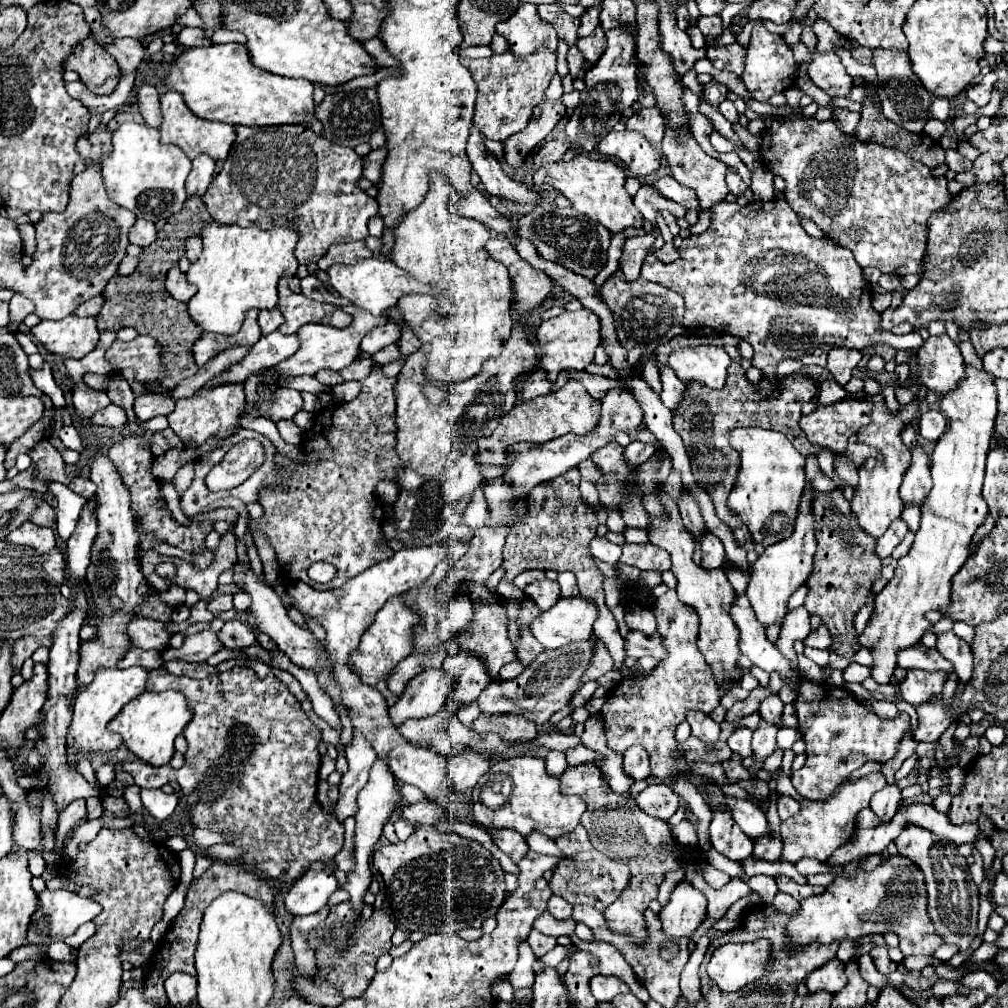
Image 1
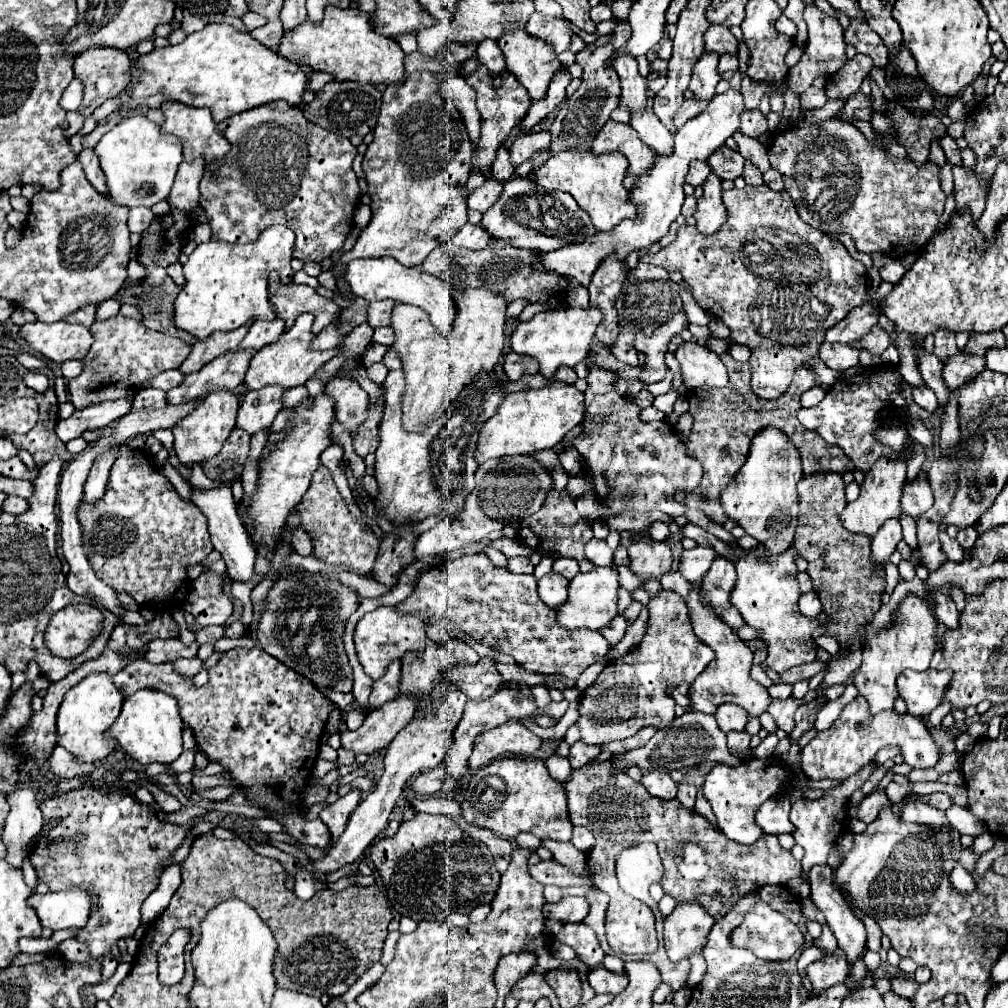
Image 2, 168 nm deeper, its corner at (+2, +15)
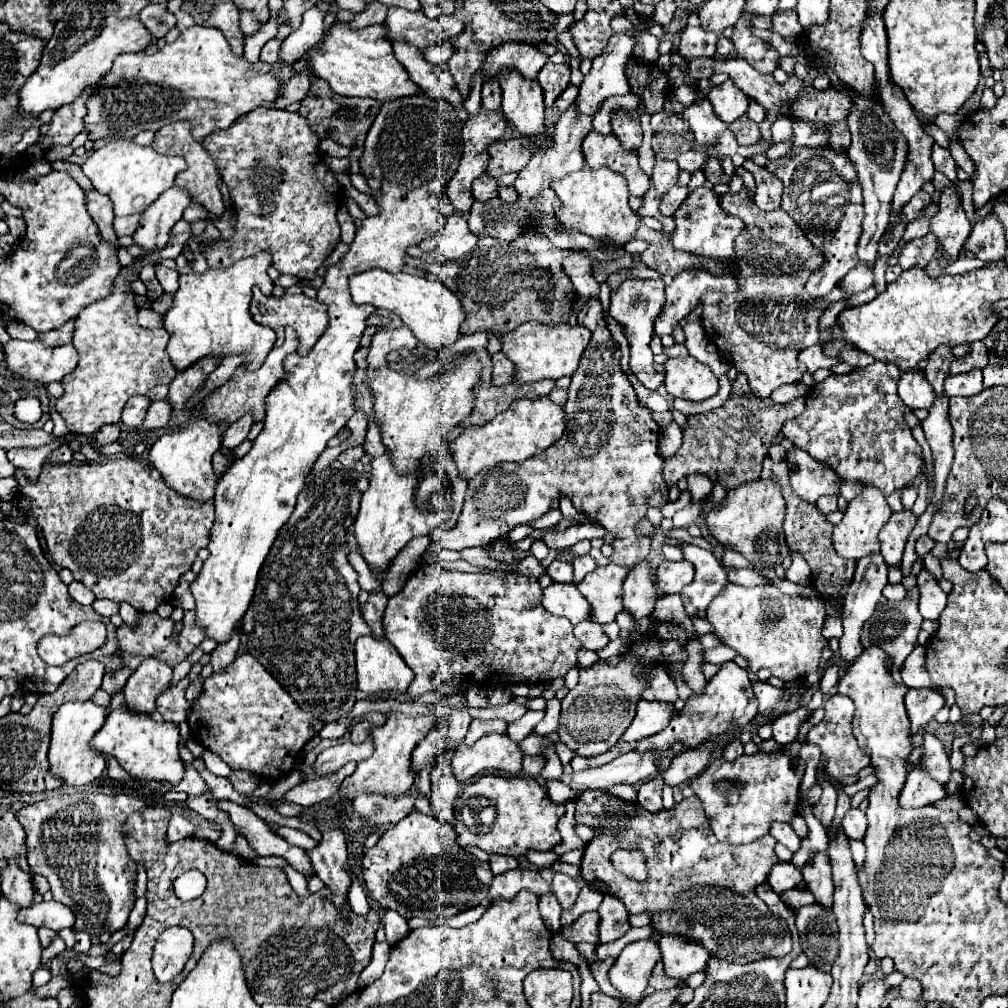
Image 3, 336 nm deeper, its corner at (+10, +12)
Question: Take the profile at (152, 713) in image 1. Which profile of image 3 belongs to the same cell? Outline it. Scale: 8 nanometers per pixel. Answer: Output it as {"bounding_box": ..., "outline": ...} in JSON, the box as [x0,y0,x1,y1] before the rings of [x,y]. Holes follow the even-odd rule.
{"bounding_box":[91,705,183,785],"outline":[[[127,705],[113,709],[101,727],[101,731],[93,737],[91,747],[97,751],[115,757],[121,767],[133,777],[155,779],[169,785],[175,785],[183,779],[183,761],[179,761],[179,725],[169,721],[155,721],[151,713],[137,713]]]}

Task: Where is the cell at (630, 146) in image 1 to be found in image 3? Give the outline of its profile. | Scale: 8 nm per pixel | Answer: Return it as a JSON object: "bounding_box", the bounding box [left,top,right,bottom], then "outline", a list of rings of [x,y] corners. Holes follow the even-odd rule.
{"bounding_box":[583,131,649,195],"outline":[[[591,131],[583,141],[583,155],[585,163],[591,169],[609,167],[617,173],[621,173],[629,183],[631,195],[643,195],[649,189],[649,177],[639,167],[637,153],[629,153],[621,147],[621,141],[617,137],[603,135],[597,131]]]}

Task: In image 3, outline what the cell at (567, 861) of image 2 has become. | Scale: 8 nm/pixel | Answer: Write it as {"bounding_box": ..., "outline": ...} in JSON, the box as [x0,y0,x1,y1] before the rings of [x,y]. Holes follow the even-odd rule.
{"bounding_box":[553,873,581,909],"outline":[[[557,873],[557,875],[553,877],[553,891],[555,891],[561,907],[563,907],[563,909],[569,909],[569,907],[575,903],[575,899],[577,899],[577,895],[579,895],[581,889],[577,887],[577,879],[575,879],[575,877]]]}

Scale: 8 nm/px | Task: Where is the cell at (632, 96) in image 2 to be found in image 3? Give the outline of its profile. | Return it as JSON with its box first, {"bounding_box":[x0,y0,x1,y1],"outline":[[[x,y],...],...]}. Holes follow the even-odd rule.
{"bounding_box":[611,107,641,151],"outline":[[[619,107],[611,111],[611,125],[613,125],[613,133],[621,139],[623,147],[629,151],[637,151],[641,147],[641,123],[639,119],[633,119],[631,109]]]}

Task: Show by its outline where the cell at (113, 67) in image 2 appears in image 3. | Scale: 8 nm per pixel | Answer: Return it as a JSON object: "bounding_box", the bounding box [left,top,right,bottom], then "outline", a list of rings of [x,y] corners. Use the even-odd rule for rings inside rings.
{"bounding_box":[39,83,97,149],"outline":[[[97,83],[87,87],[75,103],[59,107],[51,119],[51,127],[45,135],[39,137],[39,141],[43,143],[45,149],[49,149],[51,145],[69,145],[77,133],[83,131],[85,125],[85,101],[89,99],[89,95],[97,89]]]}

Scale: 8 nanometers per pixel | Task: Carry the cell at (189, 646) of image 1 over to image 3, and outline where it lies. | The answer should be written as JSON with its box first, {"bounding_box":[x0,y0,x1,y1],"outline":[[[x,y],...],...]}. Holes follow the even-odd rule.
{"bounding_box":[125,659,173,711],"outline":[[[145,659],[125,683],[125,703],[135,711],[155,711],[157,695],[171,683],[173,669],[163,659]]]}

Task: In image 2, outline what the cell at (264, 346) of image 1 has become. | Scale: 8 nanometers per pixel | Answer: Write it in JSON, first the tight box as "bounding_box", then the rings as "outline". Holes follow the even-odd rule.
{"bounding_box":[167,352,251,404],"outline":[[[225,352],[225,356],[219,356],[213,360],[213,364],[207,364],[199,372],[185,376],[181,386],[167,392],[167,402],[183,404],[195,400],[201,392],[213,392],[221,388],[231,390],[239,386],[243,382],[251,356],[251,352]]]}

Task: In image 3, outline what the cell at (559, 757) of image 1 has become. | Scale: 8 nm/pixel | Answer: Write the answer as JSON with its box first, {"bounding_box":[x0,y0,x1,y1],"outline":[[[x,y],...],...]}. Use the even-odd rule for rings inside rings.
{"bounding_box":[547,779,577,803],"outline":[[[549,779],[547,781],[547,795],[555,803],[565,803],[567,799],[577,799],[577,791],[573,791],[569,785],[561,783],[559,779]]]}

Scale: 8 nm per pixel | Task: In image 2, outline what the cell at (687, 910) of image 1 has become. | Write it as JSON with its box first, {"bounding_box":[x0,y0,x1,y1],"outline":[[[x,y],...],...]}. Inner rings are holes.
{"bounding_box":[665,902,715,962],"outline":[[[693,902],[677,904],[673,914],[669,918],[665,918],[665,950],[667,950],[669,960],[679,962],[683,958],[689,958],[693,954],[703,952],[713,924],[715,924],[713,916],[709,916],[699,904],[693,904]]]}

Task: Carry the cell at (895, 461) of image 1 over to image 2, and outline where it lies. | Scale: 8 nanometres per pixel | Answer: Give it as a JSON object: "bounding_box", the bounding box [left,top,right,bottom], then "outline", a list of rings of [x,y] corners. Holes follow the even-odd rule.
{"bounding_box":[839,460,905,538],"outline":[[[877,460],[877,464],[873,464],[871,472],[865,474],[865,480],[861,484],[861,494],[855,502],[847,504],[845,510],[841,512],[839,520],[841,526],[853,534],[865,534],[869,538],[873,538],[877,534],[877,530],[891,518],[899,518],[901,508],[899,508],[899,500],[903,494],[903,484],[905,484],[905,462],[901,460]]]}

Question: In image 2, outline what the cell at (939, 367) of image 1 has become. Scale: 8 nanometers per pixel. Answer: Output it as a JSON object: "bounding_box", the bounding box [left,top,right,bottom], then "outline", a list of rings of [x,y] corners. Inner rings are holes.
{"bounding_box":[943,350,985,390],"outline":[[[959,350],[943,366],[943,380],[951,390],[957,390],[965,382],[975,380],[983,370],[985,370],[985,358],[981,358],[981,356],[965,356],[963,350]]]}

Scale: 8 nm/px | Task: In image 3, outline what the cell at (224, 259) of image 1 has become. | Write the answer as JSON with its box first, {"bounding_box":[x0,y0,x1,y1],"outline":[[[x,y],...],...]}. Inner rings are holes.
{"bounding_box":[165,251,275,371],"outline":[[[261,251],[253,257],[239,259],[237,263],[221,269],[207,267],[205,273],[183,273],[179,275],[179,289],[173,295],[173,305],[165,313],[165,329],[169,333],[167,355],[173,365],[181,371],[193,365],[197,359],[205,355],[233,355],[247,353],[245,363],[247,369],[253,371],[261,367],[267,353],[273,349],[275,331],[267,325],[255,323],[249,303],[251,303],[251,287],[259,285],[265,295],[271,295],[273,281],[267,275],[271,267],[271,253]]]}

